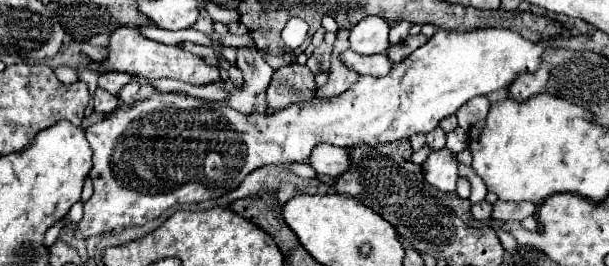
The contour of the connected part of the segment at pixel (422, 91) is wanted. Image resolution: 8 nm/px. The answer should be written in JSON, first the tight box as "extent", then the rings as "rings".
{"extent":[79,28,543,238],"rings":[[[477,28],[469,32],[449,32],[439,30],[433,38],[417,48],[405,62],[399,62],[391,74],[373,78],[361,76],[345,94],[329,100],[317,102],[309,100],[305,104],[293,104],[285,110],[271,114],[251,114],[243,116],[229,108],[225,102],[211,102],[199,98],[183,98],[175,94],[157,94],[135,106],[123,106],[109,118],[91,124],[85,136],[93,150],[93,196],[85,202],[85,212],[79,222],[79,236],[89,238],[103,232],[113,232],[117,228],[141,226],[157,216],[161,216],[173,204],[183,202],[203,202],[217,198],[241,184],[241,180],[255,168],[261,166],[285,166],[289,162],[309,162],[309,152],[319,142],[329,142],[335,146],[357,146],[361,142],[375,146],[383,142],[393,142],[401,138],[411,138],[417,132],[431,132],[437,128],[439,120],[455,114],[465,102],[475,96],[485,96],[489,92],[507,88],[517,74],[535,72],[543,62],[543,46],[531,42],[505,28]]]}

